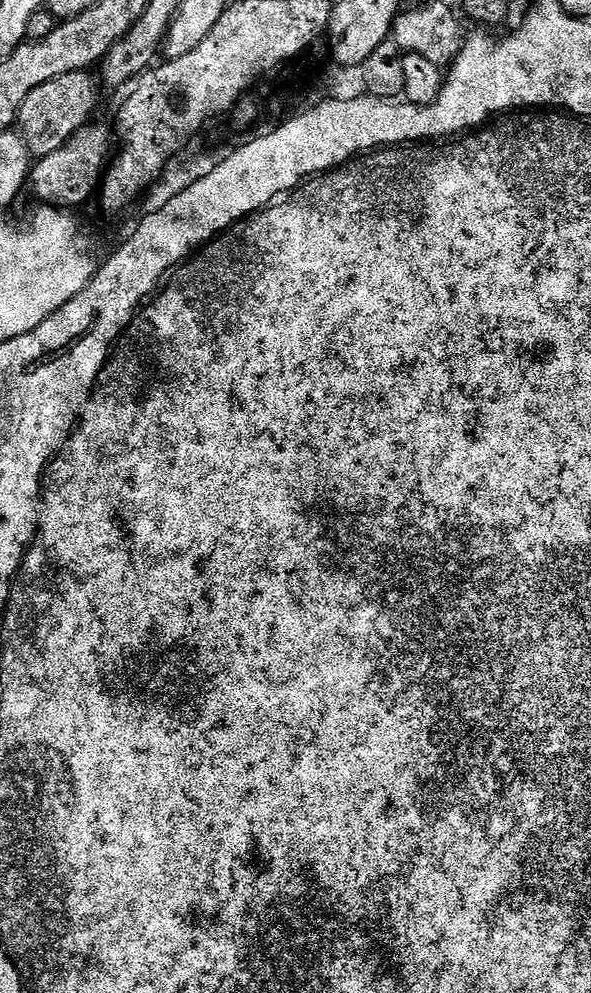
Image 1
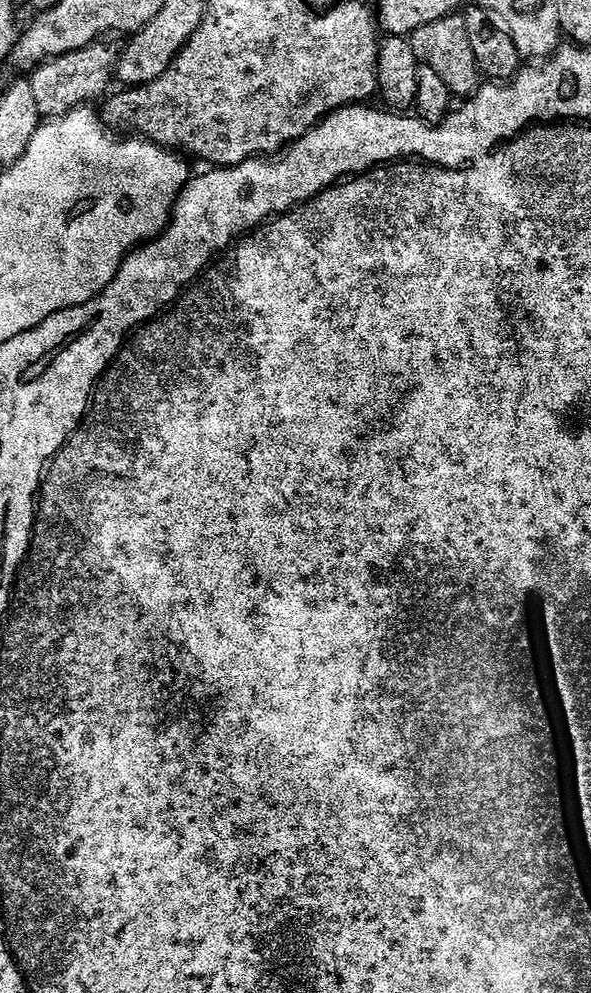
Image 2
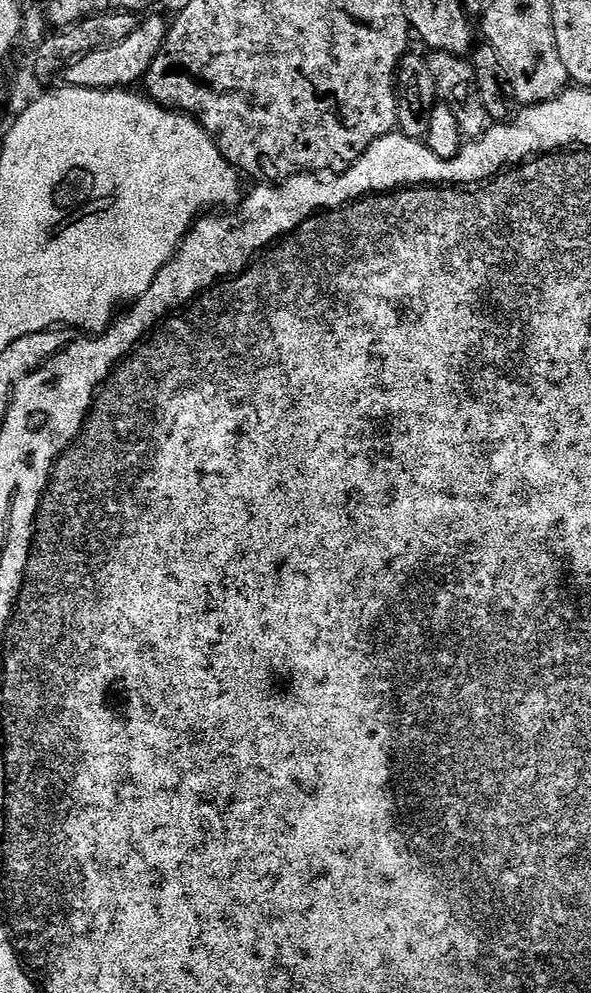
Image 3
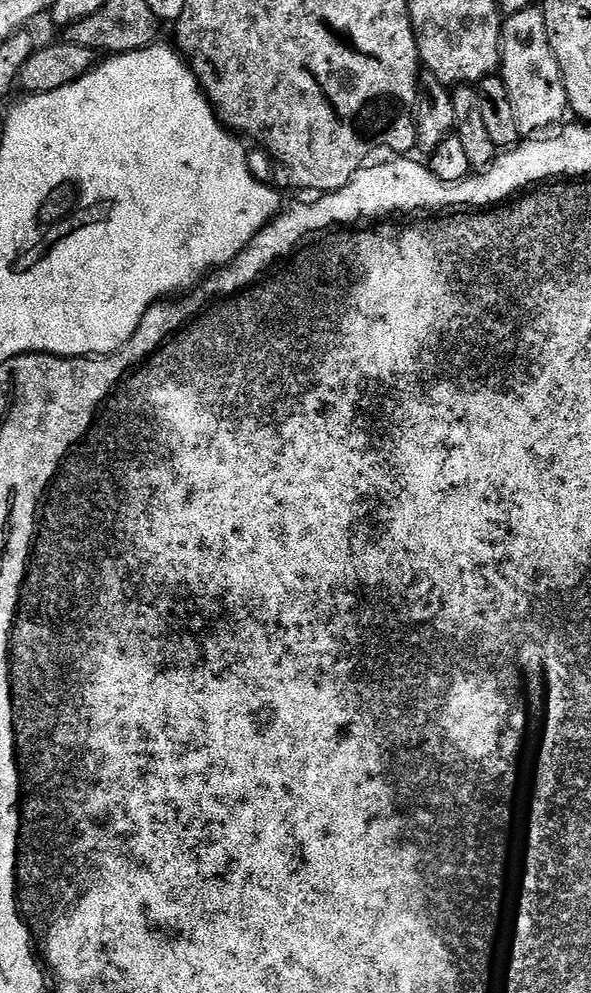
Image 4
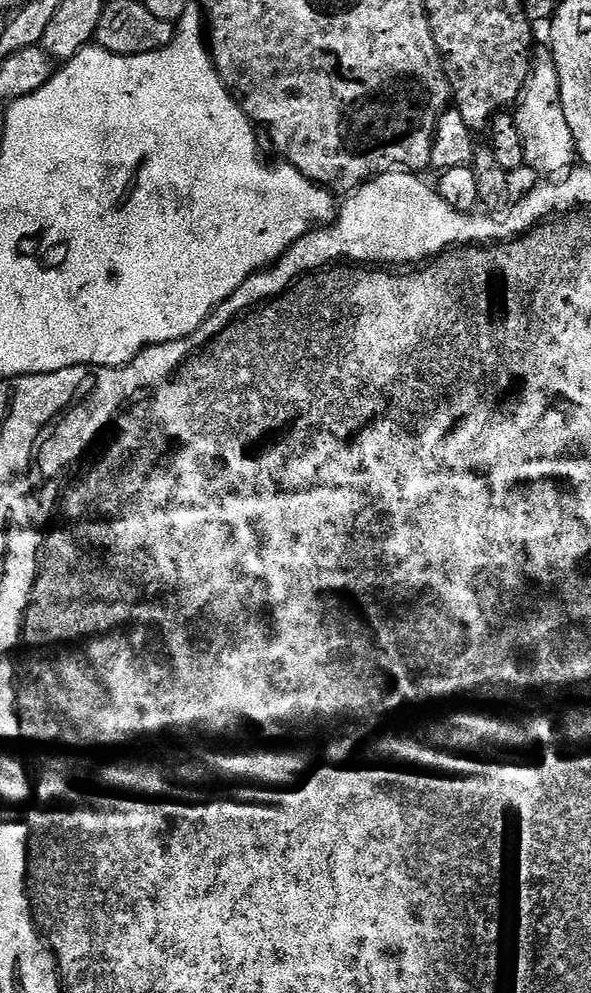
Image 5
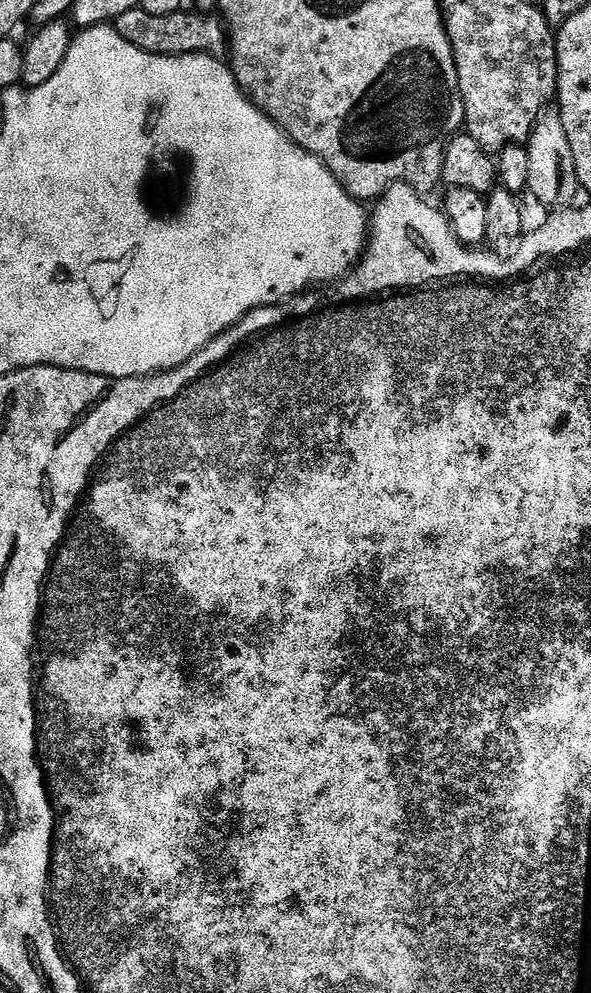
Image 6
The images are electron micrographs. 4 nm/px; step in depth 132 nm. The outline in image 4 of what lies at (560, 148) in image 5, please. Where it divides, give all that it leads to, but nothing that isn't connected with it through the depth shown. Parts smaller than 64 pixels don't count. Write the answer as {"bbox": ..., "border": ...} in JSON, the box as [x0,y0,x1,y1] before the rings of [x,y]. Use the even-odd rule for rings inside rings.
{"bbox":[498,7,569,138],"border":[[[539,7],[527,8],[503,21],[498,75],[508,91],[506,104],[512,107],[511,123],[516,124],[521,137],[532,138],[543,133],[540,132],[543,128],[558,123],[564,112],[566,116],[569,111],[560,63],[558,58],[554,58],[544,25],[544,14]]]}

